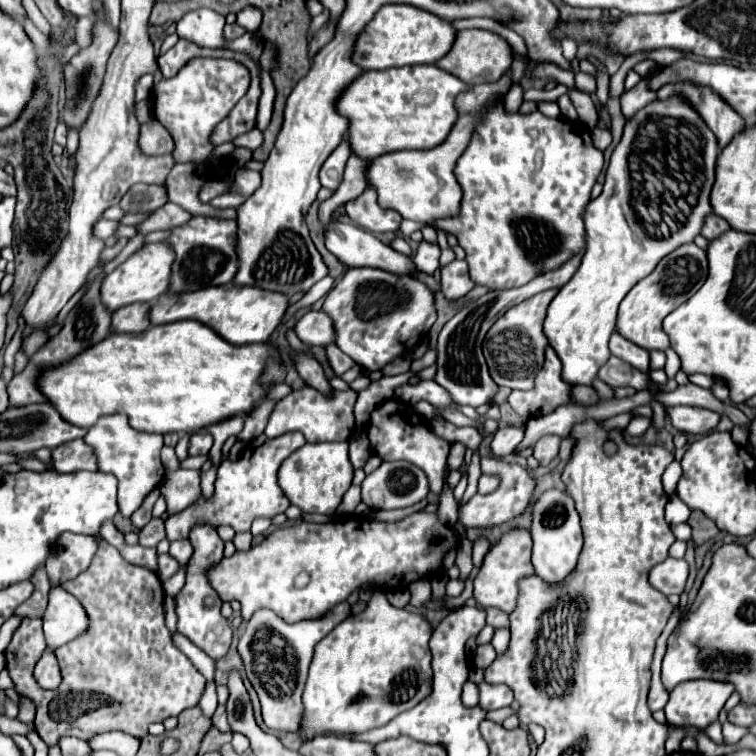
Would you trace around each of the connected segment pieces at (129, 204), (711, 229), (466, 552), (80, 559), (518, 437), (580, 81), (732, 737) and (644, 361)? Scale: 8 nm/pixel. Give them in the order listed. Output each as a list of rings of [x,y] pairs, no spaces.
[[[134,184],[120,200],[120,208],[124,212],[144,212],[144,214],[152,214],[154,210],[158,210],[160,206],[164,206],[168,202],[166,196],[166,186],[150,186],[150,184]]]
[[[710,214],[710,218],[706,218],[706,226],[702,228],[702,236],[706,236],[708,240],[714,240],[714,238],[722,236],[728,230],[730,230],[730,224],[728,222],[724,222],[716,214]]]
[[[460,540],[456,566],[460,568],[460,580],[466,580],[472,572],[472,544],[470,544],[470,540]]]
[[[64,534],[62,536],[62,554],[58,558],[50,558],[46,562],[46,572],[52,586],[62,586],[68,580],[74,580],[80,572],[84,572],[96,550],[100,536],[84,536],[84,534]]]
[[[504,426],[504,428],[496,430],[494,440],[490,444],[492,456],[502,458],[502,456],[512,454],[512,450],[522,442],[522,438],[524,438],[524,430],[516,428],[516,426]]]
[[[578,70],[578,72],[576,72],[576,88],[592,94],[592,92],[596,90],[596,80],[594,80],[594,76],[588,74],[588,72]]]
[[[724,722],[722,730],[724,730],[724,744],[734,744],[734,742],[738,742],[744,734],[748,734],[748,732],[746,732],[748,728],[734,726],[734,724],[730,724],[730,722]]]
[[[614,332],[612,338],[610,338],[610,352],[614,356],[622,358],[624,362],[632,364],[640,372],[650,372],[650,354],[648,354],[648,350],[644,350],[644,348],[632,344],[630,340],[622,338],[618,332]]]

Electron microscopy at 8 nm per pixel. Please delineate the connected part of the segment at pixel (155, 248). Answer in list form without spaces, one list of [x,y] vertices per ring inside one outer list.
[[[158,242],[142,246],[138,252],[134,252],[126,262],[122,262],[112,274],[108,274],[100,286],[100,300],[108,308],[108,312],[116,312],[118,308],[134,302],[152,302],[160,294],[166,292],[170,266],[174,262],[174,252],[170,246]]]

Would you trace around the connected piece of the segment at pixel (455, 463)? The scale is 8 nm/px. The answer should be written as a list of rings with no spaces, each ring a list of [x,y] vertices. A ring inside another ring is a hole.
[[[452,442],[450,454],[448,454],[450,470],[460,470],[460,466],[464,464],[464,456],[466,456],[466,446],[462,442]]]

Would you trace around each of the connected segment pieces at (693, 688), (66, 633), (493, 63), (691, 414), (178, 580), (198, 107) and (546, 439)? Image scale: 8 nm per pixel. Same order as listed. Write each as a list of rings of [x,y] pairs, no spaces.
[[[714,680],[680,682],[664,708],[666,720],[676,726],[706,728],[718,720],[724,702],[734,692],[734,686]]]
[[[64,588],[50,590],[50,602],[42,620],[44,620],[44,636],[50,648],[58,648],[78,638],[90,626],[90,618],[80,600]]]
[[[458,30],[458,38],[450,54],[446,54],[446,58],[440,58],[438,68],[458,76],[462,82],[470,86],[478,86],[486,82],[498,82],[508,72],[510,64],[512,64],[512,48],[498,34],[488,30]]]
[[[670,406],[666,408],[672,426],[684,434],[708,434],[716,428],[720,414],[708,408],[694,406]]]
[[[180,566],[178,574],[174,574],[170,580],[164,582],[164,592],[166,592],[168,596],[176,596],[182,586],[184,586],[184,566]]]
[[[194,58],[178,70],[174,78],[162,78],[154,84],[154,116],[174,140],[172,158],[176,164],[208,164],[212,170],[226,166],[222,156],[214,154],[210,136],[250,86],[250,70],[226,58]]]
[[[542,436],[534,444],[534,458],[546,466],[558,456],[558,446],[560,446],[560,436]]]

